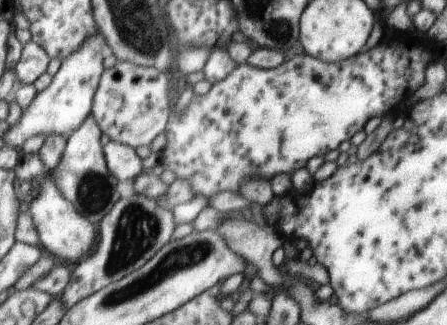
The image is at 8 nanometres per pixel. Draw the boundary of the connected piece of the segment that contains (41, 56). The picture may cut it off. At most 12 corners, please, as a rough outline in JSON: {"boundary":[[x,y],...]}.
{"boundary":[[29,41],[16,67],[20,85],[36,84],[52,57]]}

